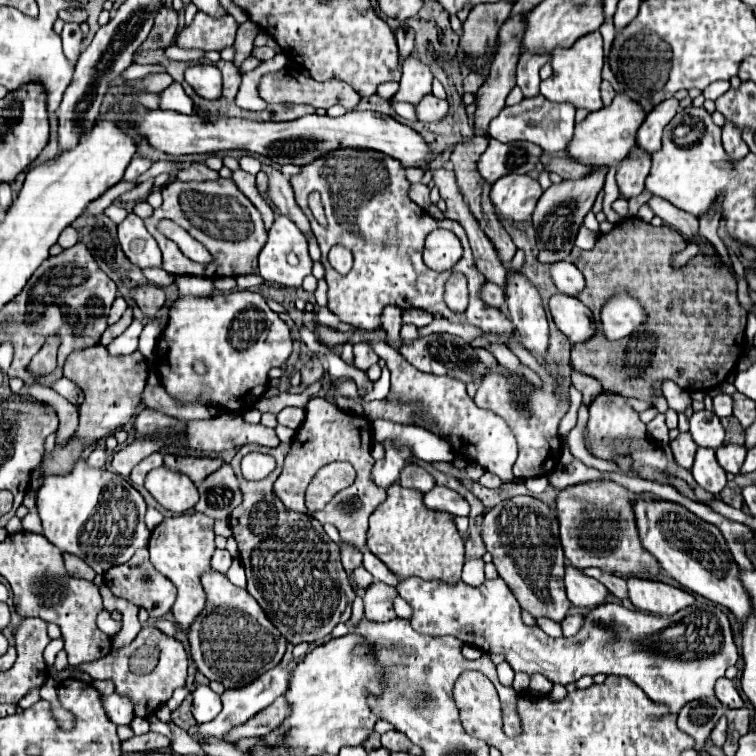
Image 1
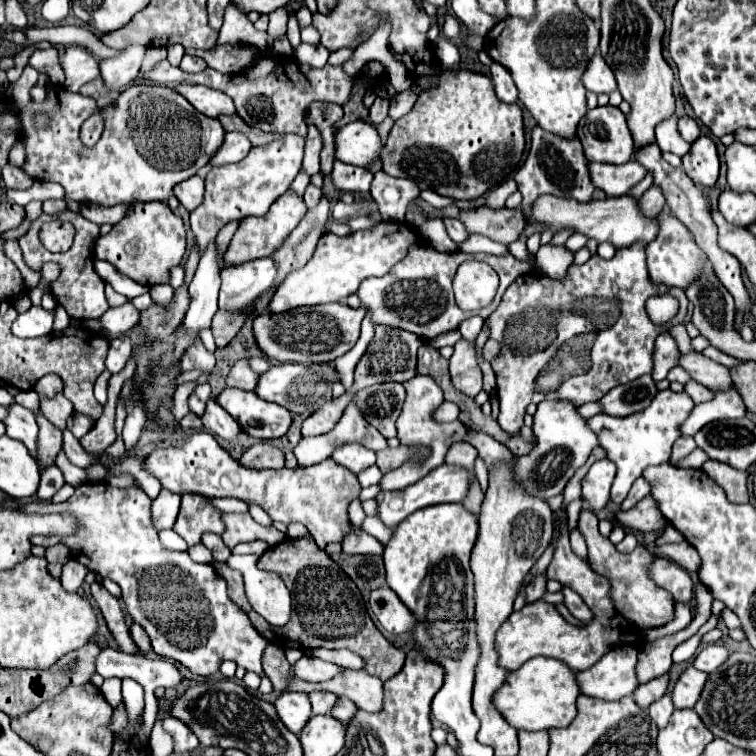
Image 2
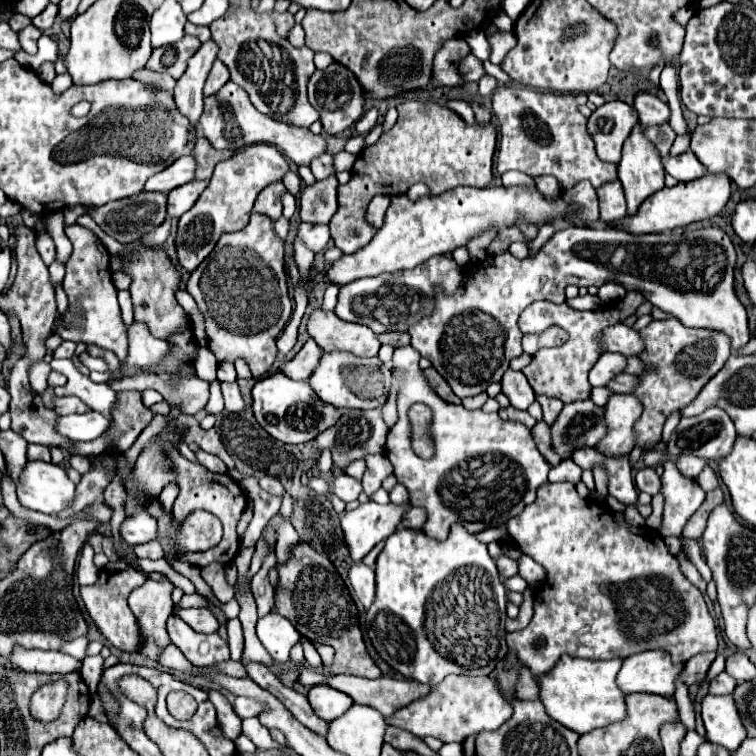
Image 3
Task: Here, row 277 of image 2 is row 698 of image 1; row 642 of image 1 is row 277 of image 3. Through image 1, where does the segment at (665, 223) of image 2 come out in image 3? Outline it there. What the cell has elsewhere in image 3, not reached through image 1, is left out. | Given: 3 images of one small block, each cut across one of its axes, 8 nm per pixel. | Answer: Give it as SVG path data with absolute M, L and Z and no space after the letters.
M568 226L564 230L558 230L554 232L554 236L536 252L536 256L528 256L524 260L518 260L514 258L510 252L506 254L500 254L500 256L488 256L484 262L478 264L470 264L466 270L464 270L464 280L460 284L460 288L452 294L452 296L446 296L442 290L438 290L436 294L436 312L430 316L430 318L424 318L420 320L420 324L414 324L408 334L412 336L412 346L420 352L422 358L428 358L432 362L432 366L446 378L446 382L450 384L450 388L454 390L456 396L460 398L466 398L466 396L476 396L480 392L484 392L488 388L488 384L492 382L498 382L502 378L502 374L508 370L508 364L512 358L520 356L522 354L522 332L516 330L516 322L518 322L518 316L522 314L524 308L528 308L532 302L536 300L550 300L550 302L564 302L564 288L574 284L578 288L582 286L602 286L604 282L618 282L622 284L626 290L636 290L640 292L648 302L652 302L656 308L676 316L684 326L690 326L690 328L714 328L714 330L720 330L720 332L726 332L730 338L732 338L732 350L738 350L742 348L748 340L750 340L750 330L748 330L748 316L746 316L746 308L742 306L742 302L738 300L736 292L734 292L734 266L736 266L736 250L734 250L734 244L732 240L726 236L724 230L720 228L698 228L698 230L682 230L682 232L666 232L666 234L644 234L644 236L632 236L628 232L622 232L622 230L616 230L616 228L590 228L590 226Z

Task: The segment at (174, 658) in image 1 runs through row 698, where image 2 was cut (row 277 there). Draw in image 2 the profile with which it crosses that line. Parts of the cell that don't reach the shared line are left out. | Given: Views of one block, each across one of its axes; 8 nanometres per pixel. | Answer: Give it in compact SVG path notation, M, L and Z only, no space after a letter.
M150 202L150 204L132 204L112 232L100 236L96 242L96 258L112 262L122 274L130 276L142 286L166 284L168 272L172 266L178 266L186 250L186 232L182 218L176 216L168 204Z

